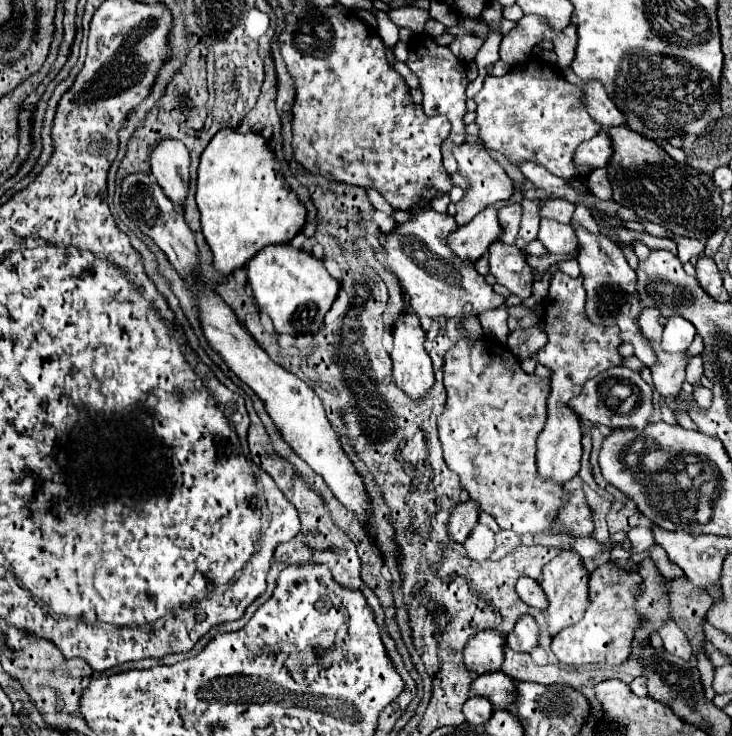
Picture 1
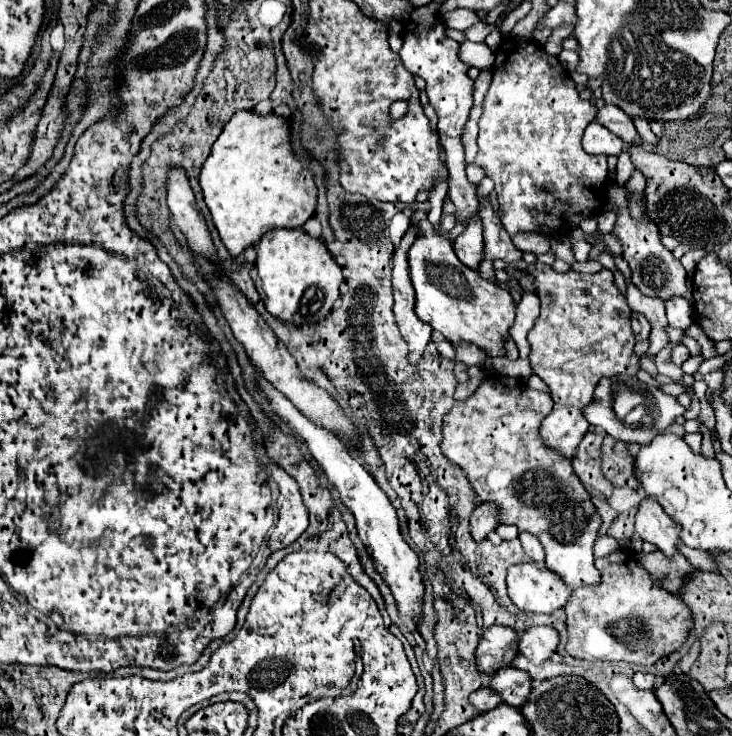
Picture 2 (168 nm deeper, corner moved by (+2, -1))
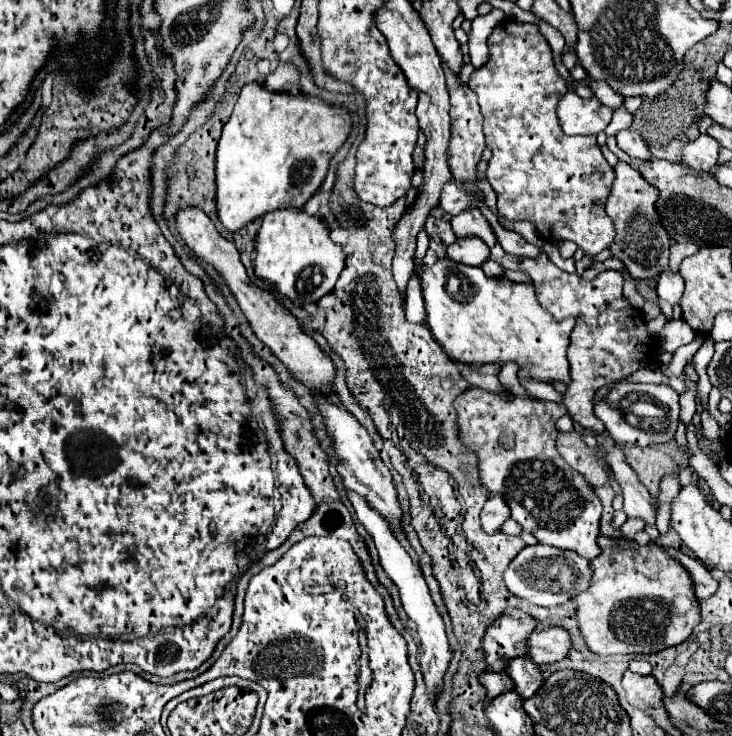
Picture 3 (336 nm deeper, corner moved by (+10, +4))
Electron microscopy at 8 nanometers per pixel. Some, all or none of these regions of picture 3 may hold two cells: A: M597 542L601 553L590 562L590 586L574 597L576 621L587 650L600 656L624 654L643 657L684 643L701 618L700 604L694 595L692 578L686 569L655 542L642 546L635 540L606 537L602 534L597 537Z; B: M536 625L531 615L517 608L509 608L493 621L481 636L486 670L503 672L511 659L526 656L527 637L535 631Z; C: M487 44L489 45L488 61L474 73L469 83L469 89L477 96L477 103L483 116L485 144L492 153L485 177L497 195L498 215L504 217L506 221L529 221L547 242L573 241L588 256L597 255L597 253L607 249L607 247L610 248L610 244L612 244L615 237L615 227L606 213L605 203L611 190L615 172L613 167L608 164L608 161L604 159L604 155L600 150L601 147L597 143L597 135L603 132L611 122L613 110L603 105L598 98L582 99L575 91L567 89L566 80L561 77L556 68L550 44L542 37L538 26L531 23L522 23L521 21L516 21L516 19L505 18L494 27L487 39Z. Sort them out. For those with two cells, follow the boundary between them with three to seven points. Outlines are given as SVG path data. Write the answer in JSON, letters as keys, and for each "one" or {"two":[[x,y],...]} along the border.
{"A":"one","B":"one","C":{"two":[[568,90],[556,106],[555,113],[559,126],[567,134],[591,134],[596,136]]}}

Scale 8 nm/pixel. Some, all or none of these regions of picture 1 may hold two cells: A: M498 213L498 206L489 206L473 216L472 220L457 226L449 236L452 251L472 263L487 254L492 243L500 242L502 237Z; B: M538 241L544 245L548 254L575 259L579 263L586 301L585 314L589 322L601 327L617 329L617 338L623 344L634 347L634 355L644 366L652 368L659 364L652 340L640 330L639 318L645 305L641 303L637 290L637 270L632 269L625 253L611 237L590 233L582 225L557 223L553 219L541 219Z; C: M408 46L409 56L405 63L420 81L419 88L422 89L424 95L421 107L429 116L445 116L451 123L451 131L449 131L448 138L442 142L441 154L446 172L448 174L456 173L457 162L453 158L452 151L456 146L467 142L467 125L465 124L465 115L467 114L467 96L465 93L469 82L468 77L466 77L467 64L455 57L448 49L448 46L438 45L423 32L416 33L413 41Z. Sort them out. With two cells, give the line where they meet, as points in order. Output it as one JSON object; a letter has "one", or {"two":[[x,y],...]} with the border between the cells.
{"A":"one","B":{"two":[[573,225],[572,228],[578,247],[577,257]]},"C":"one"}

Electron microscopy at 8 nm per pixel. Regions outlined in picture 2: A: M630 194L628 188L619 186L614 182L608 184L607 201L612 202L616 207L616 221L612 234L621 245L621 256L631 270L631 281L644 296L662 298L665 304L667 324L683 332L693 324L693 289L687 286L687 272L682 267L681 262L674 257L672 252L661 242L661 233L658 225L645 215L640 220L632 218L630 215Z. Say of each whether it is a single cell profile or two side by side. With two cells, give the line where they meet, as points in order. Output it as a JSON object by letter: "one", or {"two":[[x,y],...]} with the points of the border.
{"A":{"two":[[691,300],[684,295],[674,294],[664,301]]}}

